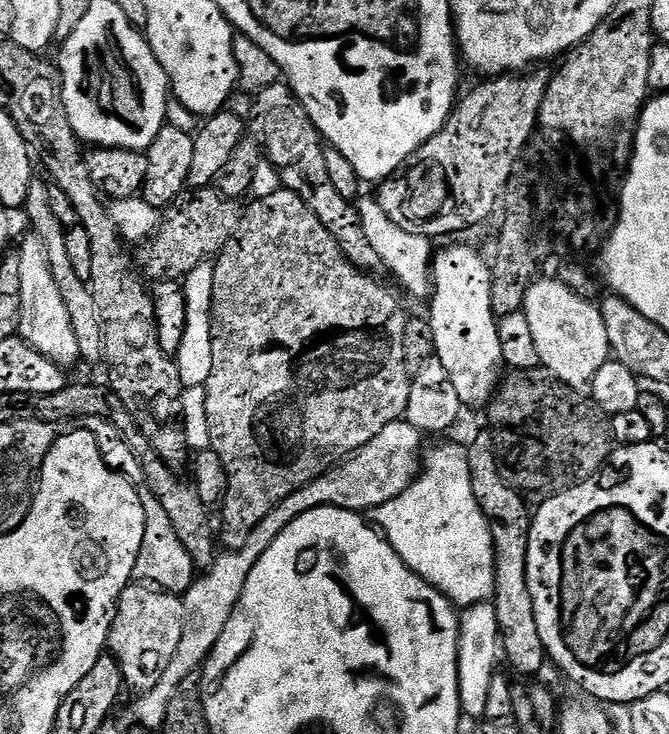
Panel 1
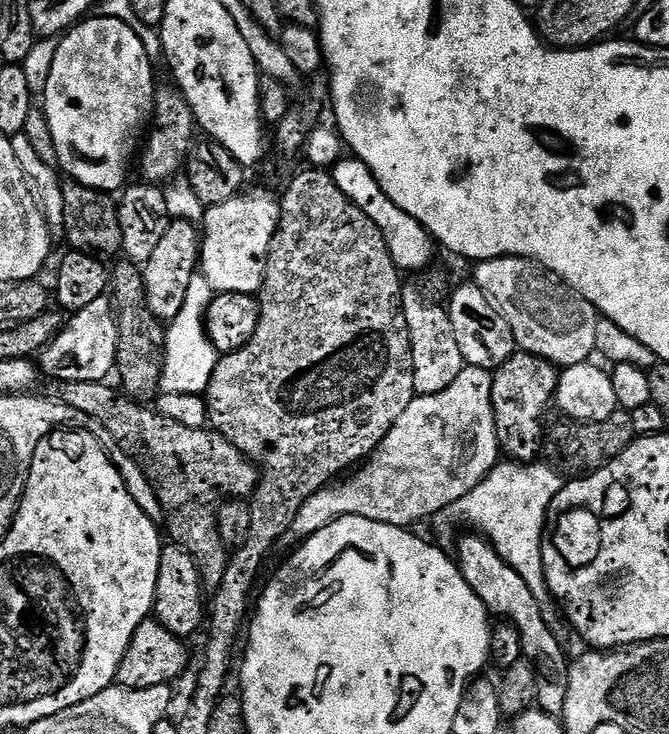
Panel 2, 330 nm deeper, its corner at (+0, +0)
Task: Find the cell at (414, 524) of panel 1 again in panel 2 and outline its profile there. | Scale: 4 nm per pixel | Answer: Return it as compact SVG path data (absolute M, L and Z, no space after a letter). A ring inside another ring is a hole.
M500 462L485 480L478 482L478 486L474 486L474 490L466 494L466 498L458 498L458 502L435 517L434 524L440 528L465 524L468 527L465 529L487 538L496 547L498 554L502 554L504 561L514 566L518 574L522 574L526 586L530 586L530 591L538 601L538 606L547 609L553 599L542 566L542 546L548 512L561 487L561 473L547 463Z

